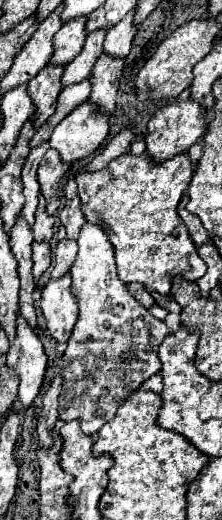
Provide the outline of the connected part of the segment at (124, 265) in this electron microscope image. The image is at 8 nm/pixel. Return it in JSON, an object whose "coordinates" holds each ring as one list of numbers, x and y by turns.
{"coordinates":[[148,153,120,155,100,171,84,171,74,179,82,199,84,217,104,227,114,247,118,277,124,283,144,283,146,291,170,293,172,277,182,275,196,281,206,273,196,245,178,217,178,203,192,179,192,161,188,153,180,153,168,161,152,161]]}

